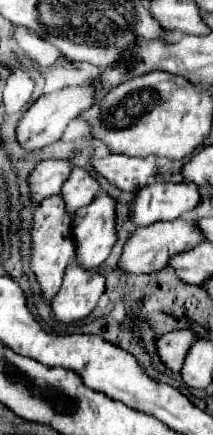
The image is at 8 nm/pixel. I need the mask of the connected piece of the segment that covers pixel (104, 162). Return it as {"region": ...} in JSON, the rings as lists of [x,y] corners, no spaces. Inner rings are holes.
{"region":[[[110,155],[106,159],[94,159],[94,169],[104,175],[112,185],[122,191],[142,189],[150,177],[158,175],[160,163],[154,155],[150,157],[128,157],[128,155]]]}

